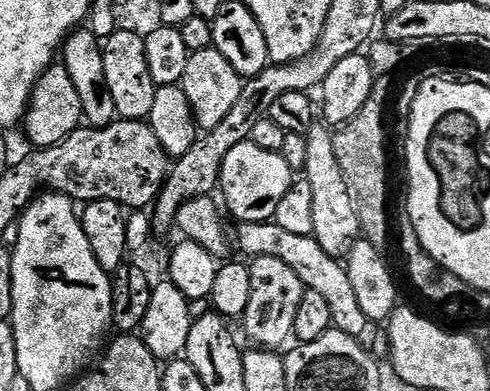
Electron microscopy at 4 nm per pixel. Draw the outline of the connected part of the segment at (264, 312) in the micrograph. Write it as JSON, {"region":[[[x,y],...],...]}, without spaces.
{"region":[[[257,256],[251,261],[254,290],[250,294],[250,306],[246,306],[242,317],[244,332],[253,345],[269,350],[283,349],[283,344],[293,339],[295,318],[298,317],[300,304],[305,294],[304,283],[277,256]]]}

